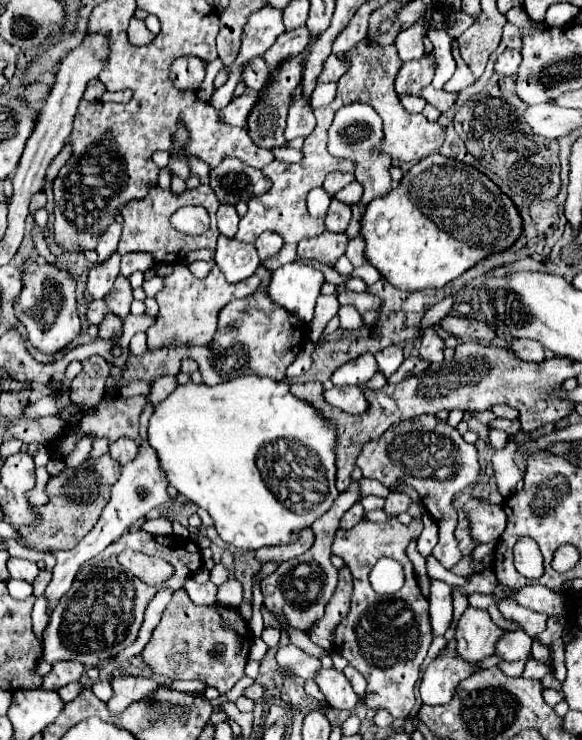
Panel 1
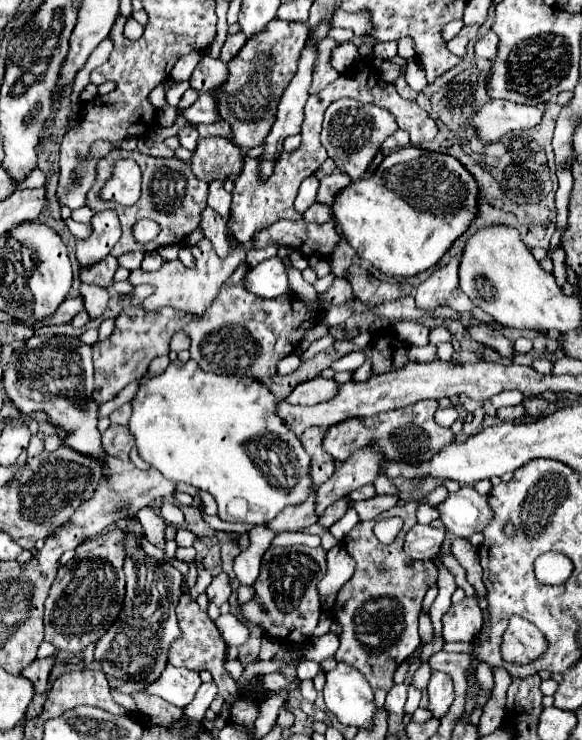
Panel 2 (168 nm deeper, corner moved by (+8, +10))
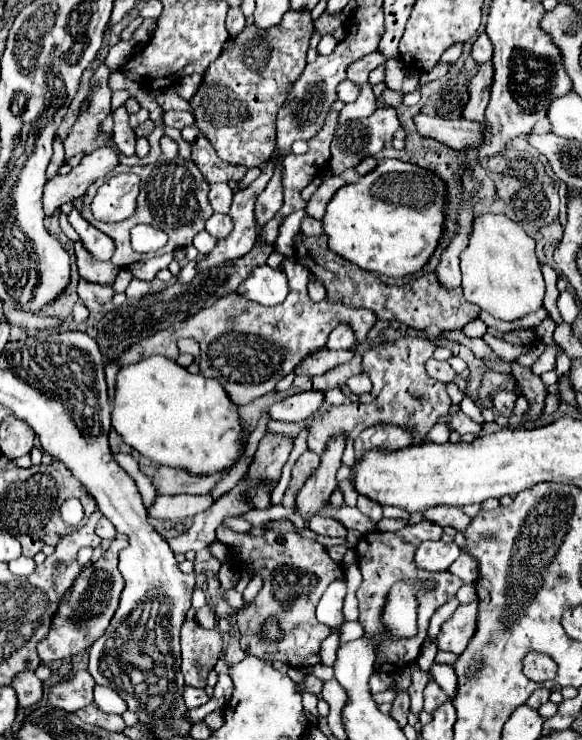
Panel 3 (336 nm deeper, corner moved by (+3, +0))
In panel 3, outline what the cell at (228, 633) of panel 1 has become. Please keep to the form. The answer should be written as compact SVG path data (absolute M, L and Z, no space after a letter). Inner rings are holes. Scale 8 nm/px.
M194 619L182 627L182 675L186 685L204 687L210 669L222 655L222 635L218 629L202 629Z

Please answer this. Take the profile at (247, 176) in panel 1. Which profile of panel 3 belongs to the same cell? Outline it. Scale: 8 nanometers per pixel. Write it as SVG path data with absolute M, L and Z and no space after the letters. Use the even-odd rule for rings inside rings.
M198 135L198 139L192 145L192 161L198 165L202 175L208 183L220 183L220 181L238 181L246 173L246 167L230 165L222 161L210 141L204 135Z

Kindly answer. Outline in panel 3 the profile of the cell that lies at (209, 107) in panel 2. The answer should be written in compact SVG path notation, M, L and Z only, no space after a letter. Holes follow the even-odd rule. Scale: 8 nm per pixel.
M166 111L164 113L164 125L168 127L176 127L182 129L184 125L192 125L194 117L190 111Z

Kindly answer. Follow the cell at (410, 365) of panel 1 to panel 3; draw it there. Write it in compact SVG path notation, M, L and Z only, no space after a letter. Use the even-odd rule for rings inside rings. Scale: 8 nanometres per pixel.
M428 359L426 373L440 383L450 383L456 377L456 371L446 361L436 361L436 359Z

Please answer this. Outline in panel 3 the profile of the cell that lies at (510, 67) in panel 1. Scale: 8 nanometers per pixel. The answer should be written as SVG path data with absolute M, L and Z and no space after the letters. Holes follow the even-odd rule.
M480 33L472 45L472 57L476 63L486 63L492 59L492 43L486 33Z

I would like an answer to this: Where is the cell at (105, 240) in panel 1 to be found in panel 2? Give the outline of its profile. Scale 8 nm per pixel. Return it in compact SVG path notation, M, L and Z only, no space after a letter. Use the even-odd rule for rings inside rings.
M67 219L67 227L69 227L69 231L71 231L77 239L91 237L91 223L77 223L77 221L73 221L73 219Z

